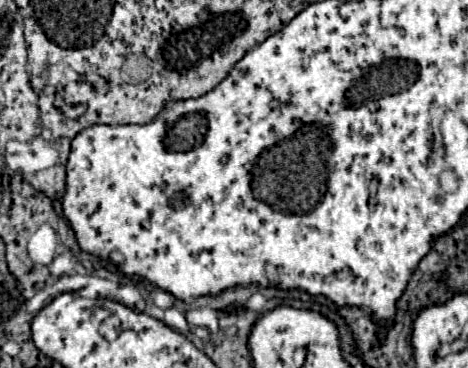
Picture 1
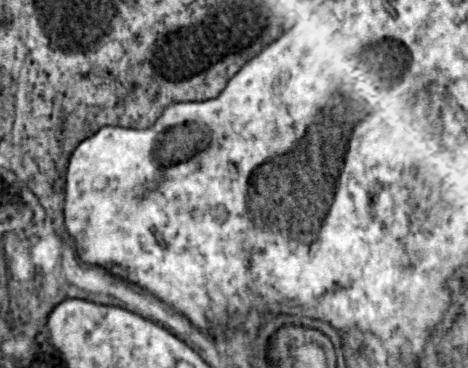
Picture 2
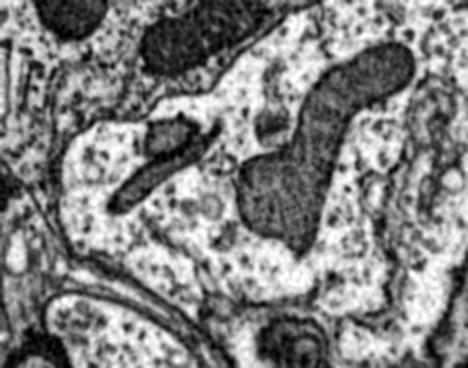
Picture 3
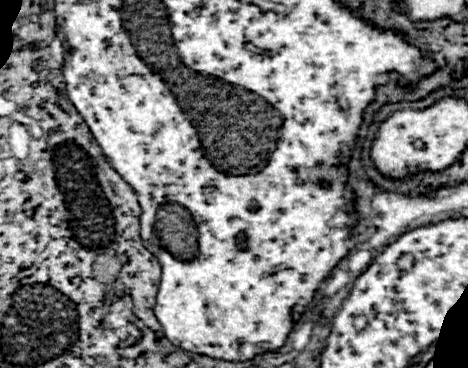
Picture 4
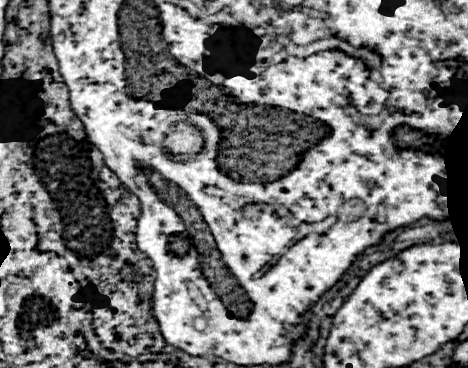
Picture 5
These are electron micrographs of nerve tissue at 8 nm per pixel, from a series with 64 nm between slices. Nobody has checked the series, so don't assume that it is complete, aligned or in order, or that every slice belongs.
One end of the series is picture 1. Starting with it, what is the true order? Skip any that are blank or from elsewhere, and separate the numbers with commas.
1, 4, 2, 3, 5

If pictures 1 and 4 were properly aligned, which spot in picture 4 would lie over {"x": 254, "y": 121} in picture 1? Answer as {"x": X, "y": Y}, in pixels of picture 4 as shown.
{"x": 174, "y": 156}

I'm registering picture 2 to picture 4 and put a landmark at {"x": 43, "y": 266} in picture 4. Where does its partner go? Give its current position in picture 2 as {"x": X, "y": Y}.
{"x": 135, "y": 13}

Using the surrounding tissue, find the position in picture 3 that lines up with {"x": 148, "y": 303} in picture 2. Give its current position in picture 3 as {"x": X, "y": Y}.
{"x": 142, "y": 295}

